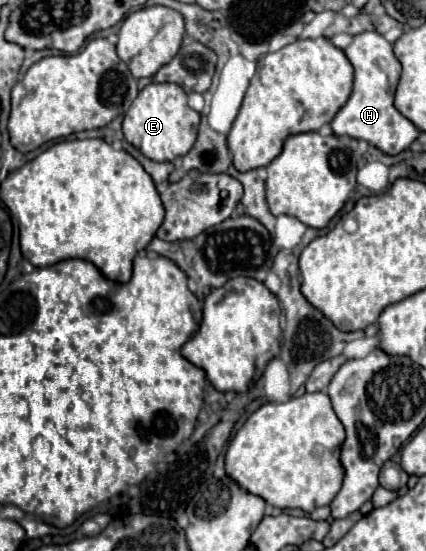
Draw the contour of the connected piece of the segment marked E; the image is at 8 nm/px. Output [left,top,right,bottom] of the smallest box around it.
[122,82,200,162]

